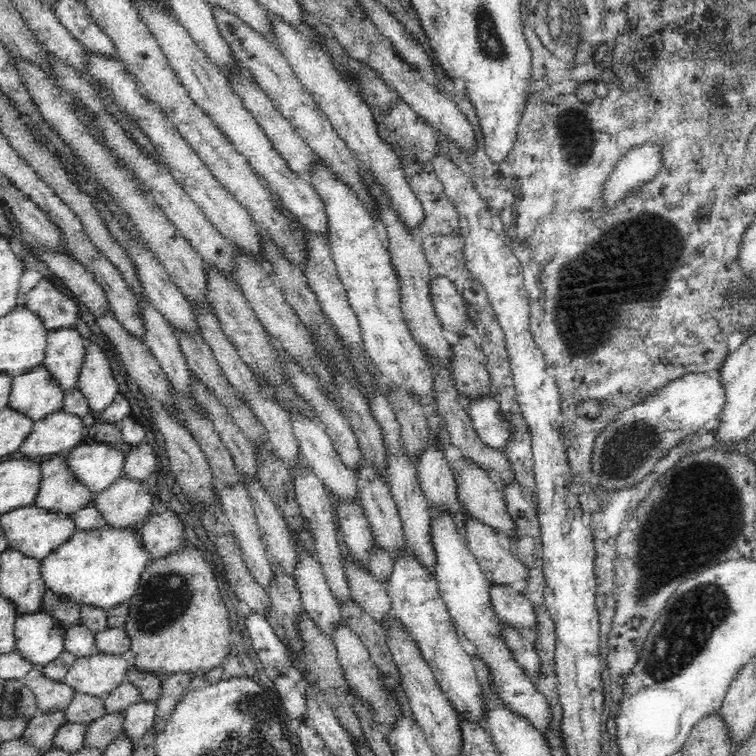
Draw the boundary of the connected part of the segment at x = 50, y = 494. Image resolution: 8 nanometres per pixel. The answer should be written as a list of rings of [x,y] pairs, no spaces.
[[[66,453],[43,458],[41,470],[42,486],[36,498],[36,507],[72,515],[95,499],[86,484],[78,481],[70,469]]]

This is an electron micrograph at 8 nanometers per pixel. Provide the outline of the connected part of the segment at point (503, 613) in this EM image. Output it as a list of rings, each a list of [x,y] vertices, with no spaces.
[[[493,585],[491,600],[504,626],[524,631],[535,641],[539,633],[538,615],[533,603],[523,593],[510,586]]]

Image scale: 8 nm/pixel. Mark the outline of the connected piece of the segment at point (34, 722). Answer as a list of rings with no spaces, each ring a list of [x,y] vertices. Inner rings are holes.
[[[62,710],[37,712],[23,732],[23,737],[46,752],[54,745],[57,730],[66,722],[67,718]]]

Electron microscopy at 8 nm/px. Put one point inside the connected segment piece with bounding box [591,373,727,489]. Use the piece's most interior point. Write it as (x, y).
(624, 454)

